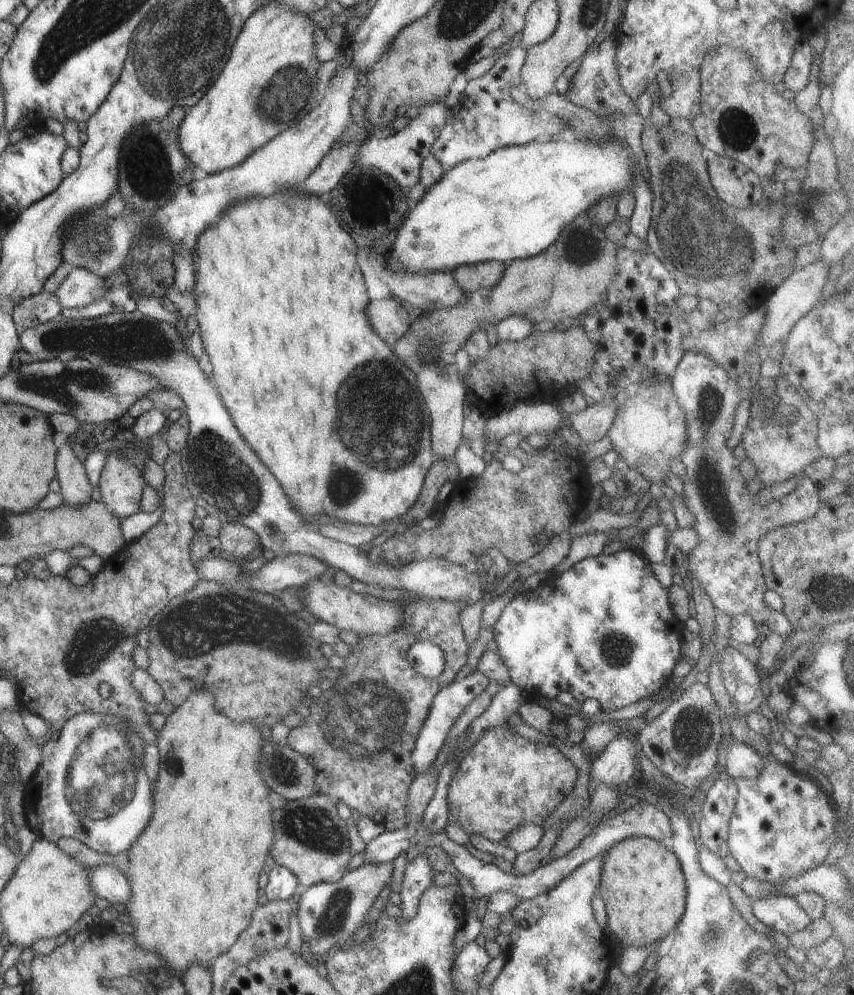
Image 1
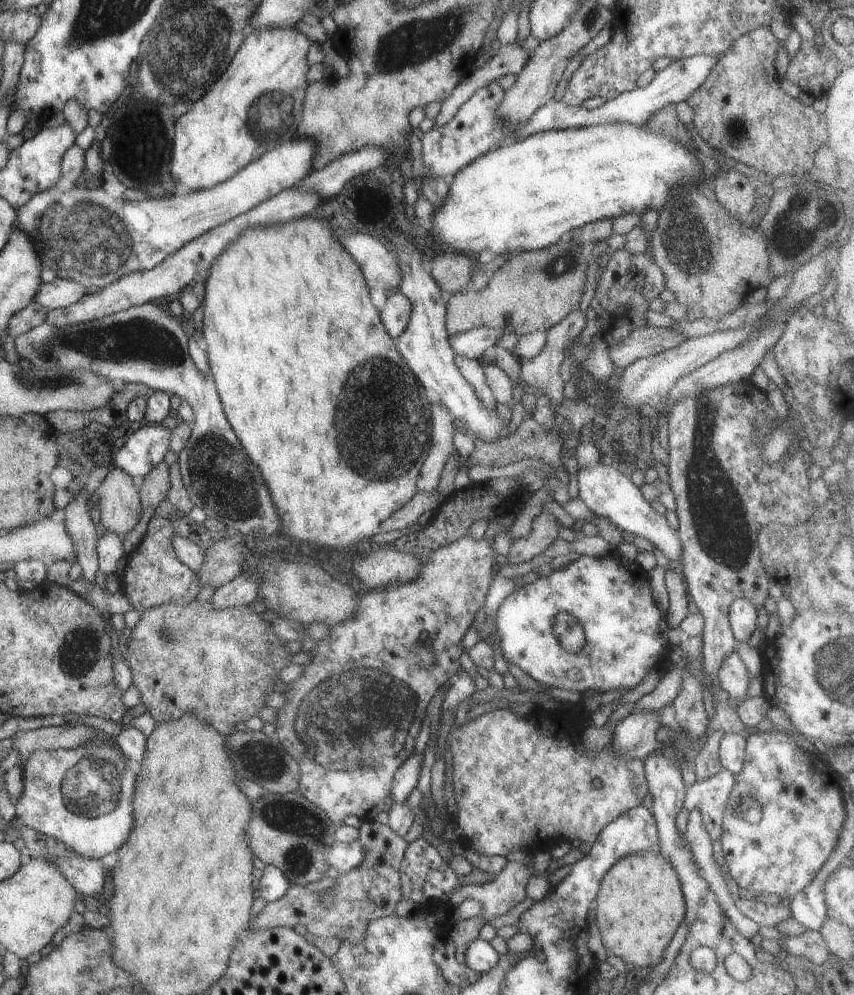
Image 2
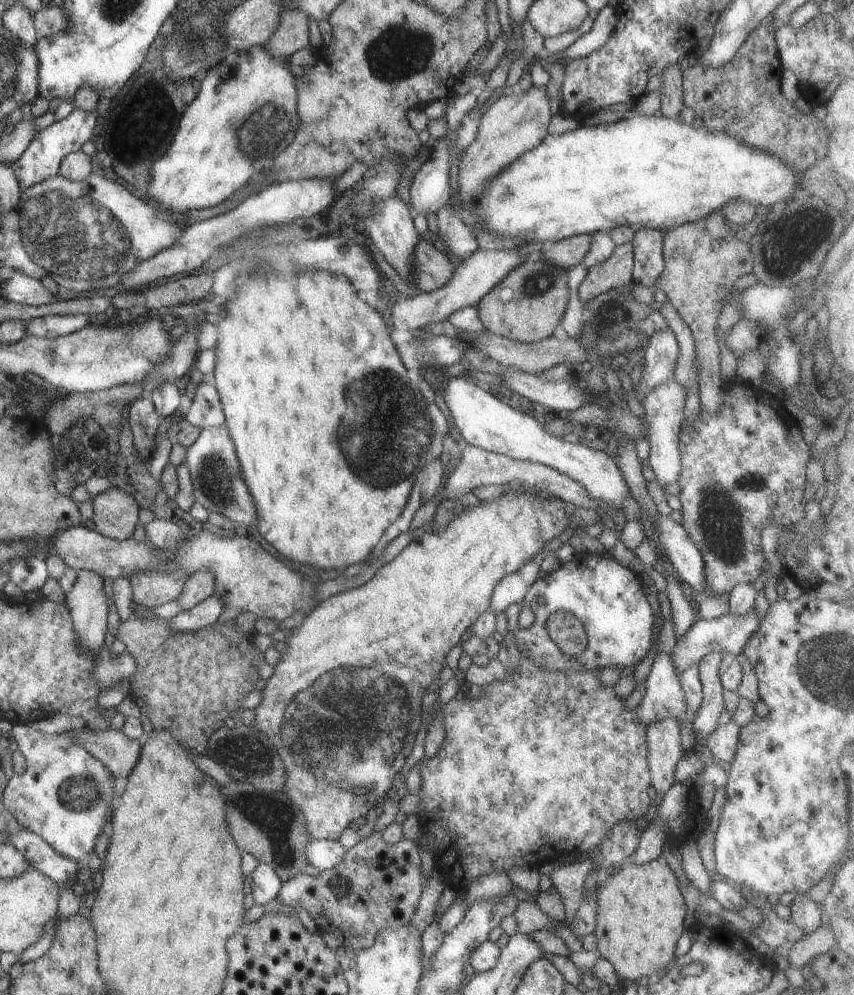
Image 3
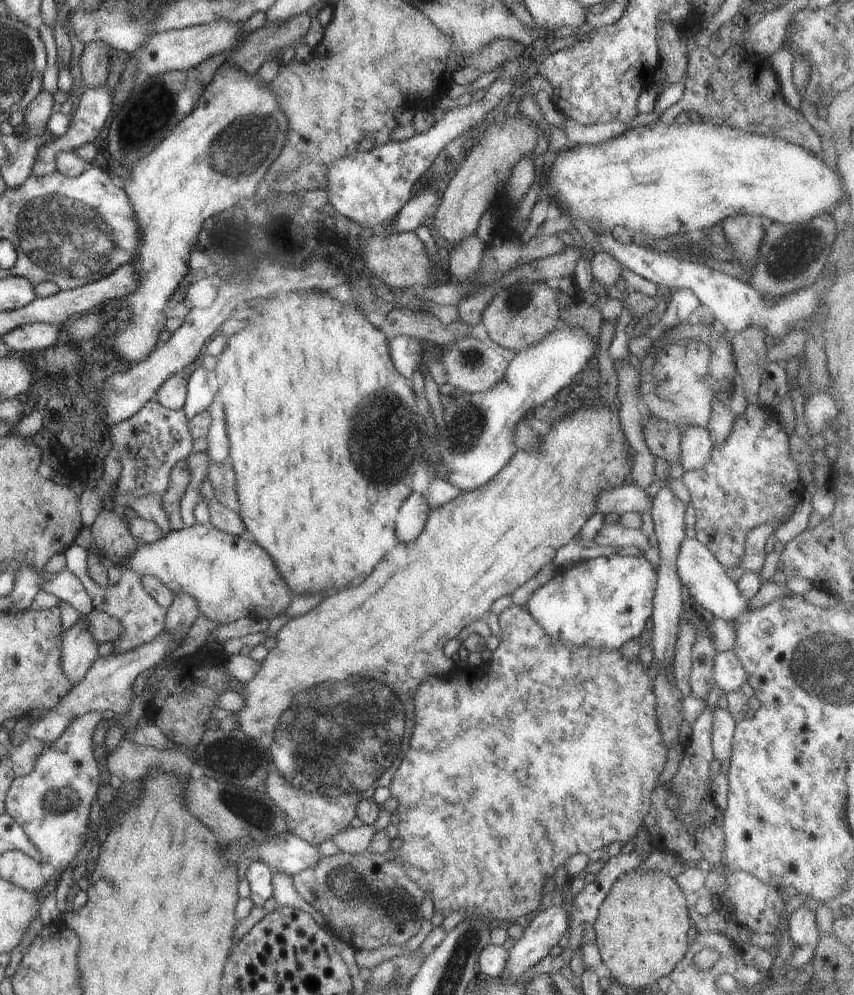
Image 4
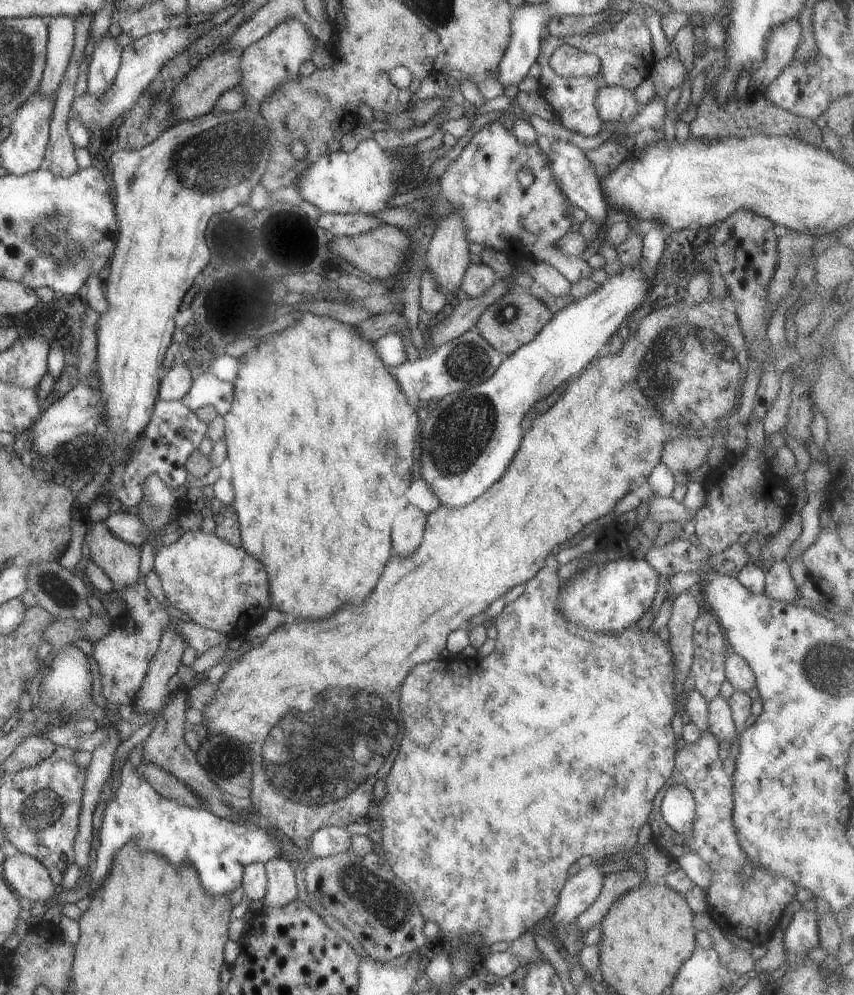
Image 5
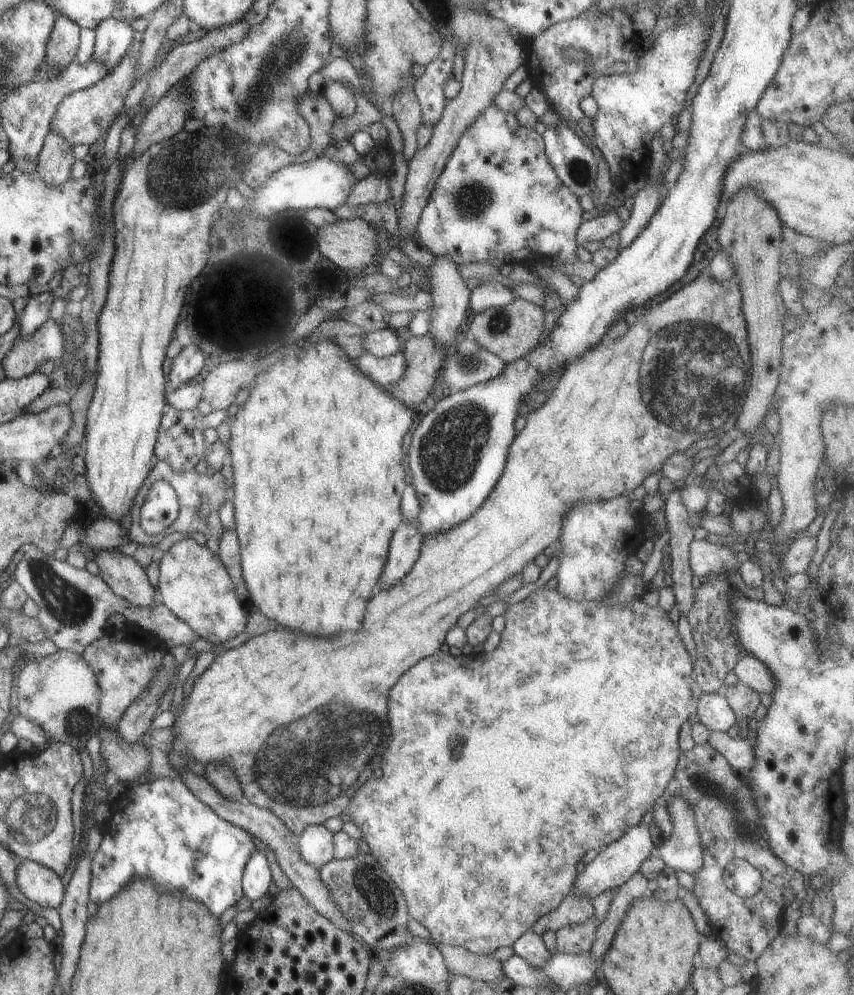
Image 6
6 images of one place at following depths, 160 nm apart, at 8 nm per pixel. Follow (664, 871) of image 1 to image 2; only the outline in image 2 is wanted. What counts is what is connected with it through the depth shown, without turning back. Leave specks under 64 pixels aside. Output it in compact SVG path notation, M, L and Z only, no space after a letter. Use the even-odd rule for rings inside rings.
M650 848L623 855L603 873L593 906L607 954L618 956L629 970L652 969L661 962L663 950L686 918L680 880L674 868L660 852Z

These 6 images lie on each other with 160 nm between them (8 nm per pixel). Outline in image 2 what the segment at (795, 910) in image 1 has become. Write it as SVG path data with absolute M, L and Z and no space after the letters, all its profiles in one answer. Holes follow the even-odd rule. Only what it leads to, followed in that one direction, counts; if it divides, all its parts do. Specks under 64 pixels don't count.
M733 896L734 905L737 910L756 922L758 926L773 926L779 924L781 920L787 920L790 916L790 910L788 906L783 906L781 903L776 905L768 905L757 900L745 900L738 896Z

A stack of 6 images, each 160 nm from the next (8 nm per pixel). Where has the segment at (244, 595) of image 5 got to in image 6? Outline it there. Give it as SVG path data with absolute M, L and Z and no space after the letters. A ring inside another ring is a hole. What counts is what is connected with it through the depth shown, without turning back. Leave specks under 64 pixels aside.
M192 538L174 543L162 554L158 563L158 590L163 606L211 644L219 645L244 631L247 620L243 602L236 595L232 578L217 554Z

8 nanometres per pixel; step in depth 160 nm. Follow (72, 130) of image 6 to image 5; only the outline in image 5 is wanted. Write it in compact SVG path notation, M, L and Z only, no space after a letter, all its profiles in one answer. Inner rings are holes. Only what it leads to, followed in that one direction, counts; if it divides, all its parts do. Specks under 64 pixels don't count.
M189 23L182 27L153 31L132 39L121 51L118 69L109 88L104 91L99 99L85 92L80 96L74 96L71 101L70 114L73 112L74 116L81 119L90 136L98 135L101 133L101 129L119 122L136 103L143 89L157 76L160 68L168 60L192 45L201 36L201 29L202 23Z

